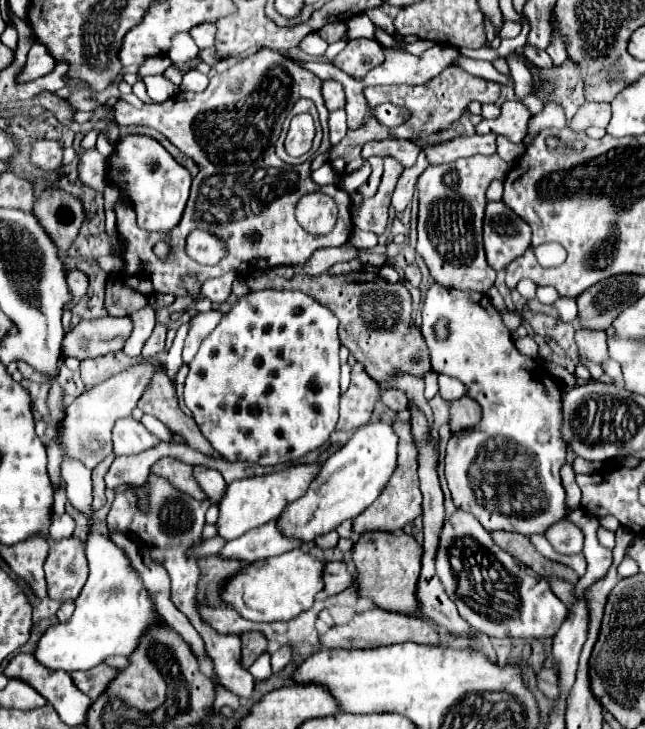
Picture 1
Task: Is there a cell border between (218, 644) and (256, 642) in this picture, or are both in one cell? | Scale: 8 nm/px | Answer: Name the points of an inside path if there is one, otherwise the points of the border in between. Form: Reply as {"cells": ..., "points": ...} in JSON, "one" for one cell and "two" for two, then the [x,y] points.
{"cells":"two","points":[[240,636],[242,641],[241,663],[243,664],[243,667],[245,667],[246,670],[249,670]]}

